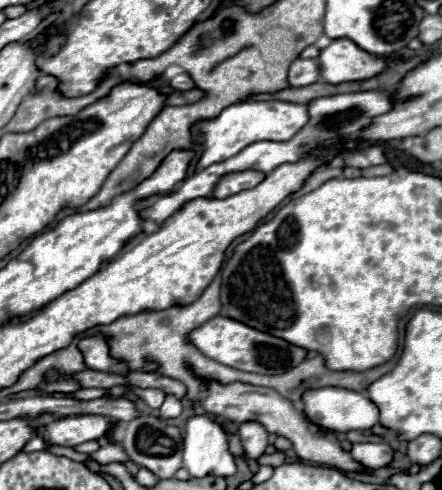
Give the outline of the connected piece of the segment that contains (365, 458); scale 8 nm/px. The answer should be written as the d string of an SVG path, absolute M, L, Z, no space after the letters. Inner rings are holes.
M364 441L364 443L354 443L352 445L352 457L360 461L366 469L380 469L386 467L392 461L392 447L388 443L374 443L374 441Z

